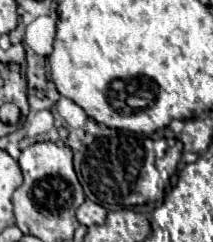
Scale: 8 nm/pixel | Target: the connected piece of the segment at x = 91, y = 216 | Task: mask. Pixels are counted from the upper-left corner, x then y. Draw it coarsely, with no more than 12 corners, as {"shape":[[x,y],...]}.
{"shape":[[84,201],[76,217],[82,225],[104,223],[106,209]]}

